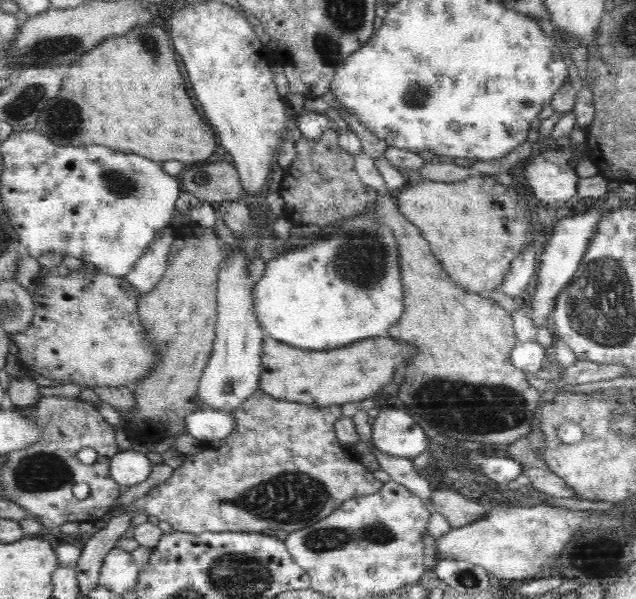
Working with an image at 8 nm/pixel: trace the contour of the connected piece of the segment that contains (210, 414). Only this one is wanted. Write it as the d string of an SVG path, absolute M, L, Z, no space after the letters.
M202 408L186 417L186 431L198 440L217 441L228 437L236 429L232 410Z

